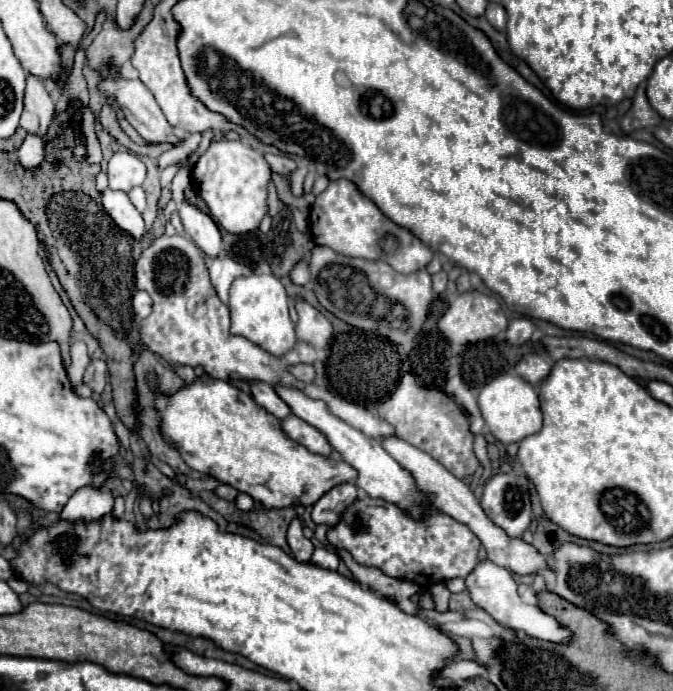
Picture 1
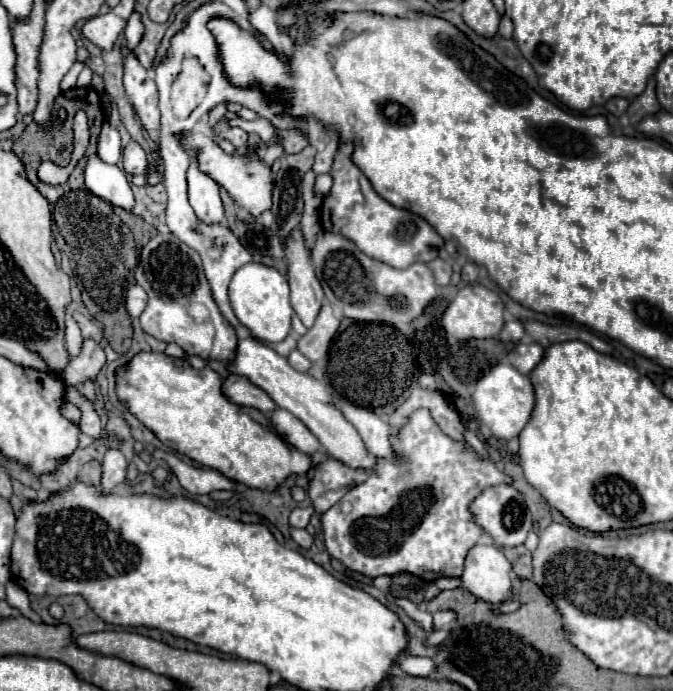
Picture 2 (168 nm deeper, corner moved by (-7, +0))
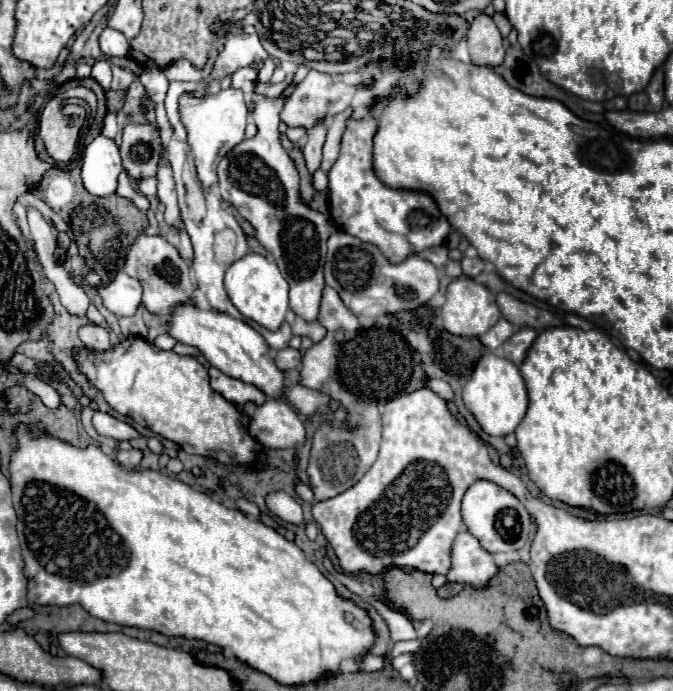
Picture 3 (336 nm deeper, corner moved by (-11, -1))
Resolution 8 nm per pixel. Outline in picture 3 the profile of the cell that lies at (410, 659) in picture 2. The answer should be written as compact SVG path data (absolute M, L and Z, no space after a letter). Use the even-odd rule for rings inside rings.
M366 654L366 656L362 656L358 660L358 666L364 672L376 672L376 670L380 670L384 666L384 658L382 656L374 656L374 654Z

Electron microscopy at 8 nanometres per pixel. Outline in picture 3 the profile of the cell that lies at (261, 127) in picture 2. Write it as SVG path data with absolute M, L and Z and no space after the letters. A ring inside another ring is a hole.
M310 70L310 74L298 84L296 92L292 94L292 98L286 100L284 110L280 114L280 120L286 122L288 126L304 126L304 128L312 128L320 118L330 118L342 110L348 108L352 96L364 88L364 86L372 86L372 74L370 72L356 72L352 74L352 78L348 82L340 82L334 80L334 76L318 72L318 70Z

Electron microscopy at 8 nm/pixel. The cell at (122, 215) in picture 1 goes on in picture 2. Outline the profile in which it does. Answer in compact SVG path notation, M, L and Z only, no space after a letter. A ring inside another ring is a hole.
M92 155L88 159L84 177L86 177L86 187L92 193L96 193L96 197L102 197L104 201L118 205L126 211L134 209L136 201L134 201L132 185L126 173L116 165L106 165L100 161L98 155Z

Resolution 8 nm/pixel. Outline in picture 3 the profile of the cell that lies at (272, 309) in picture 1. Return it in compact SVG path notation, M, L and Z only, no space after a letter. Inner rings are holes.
M248 252L240 260L232 262L224 276L226 292L232 300L232 304L250 320L258 322L260 326L268 330L278 330L284 322L286 310L288 310L288 282L282 278L276 262L272 262L266 256Z

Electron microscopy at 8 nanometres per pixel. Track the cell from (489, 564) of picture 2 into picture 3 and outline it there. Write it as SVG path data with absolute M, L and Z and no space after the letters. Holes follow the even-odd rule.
M466 530L456 534L450 558L452 566L446 574L450 582L484 586L484 582L488 582L488 578L492 578L492 574L498 570L492 554L488 554Z

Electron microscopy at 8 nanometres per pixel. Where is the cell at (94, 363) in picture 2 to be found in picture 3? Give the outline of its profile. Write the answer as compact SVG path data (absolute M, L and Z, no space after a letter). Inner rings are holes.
M84 324L78 328L78 336L86 346L90 346L94 350L108 350L110 348L110 334L102 326Z

